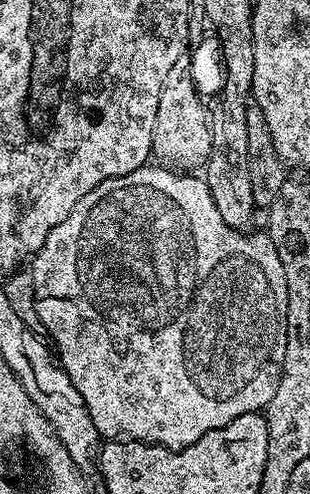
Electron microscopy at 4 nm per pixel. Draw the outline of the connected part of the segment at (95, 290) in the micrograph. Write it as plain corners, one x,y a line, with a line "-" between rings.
148,164
129,172
129,176
117,176
97,184
97,188
81,196
73,212
69,212
69,216
65,216
53,232
49,232
45,244
29,262
37,316
59,363
65,368
69,380
73,380
73,388
81,392
81,400
85,400
85,408
89,408
89,416
93,416
93,424
104,439
124,438
182,450
201,440
201,436
237,420
237,416
262,411
269,400
273,400
287,343
285,271
281,268
281,259
277,257
277,248
273,248
270,236
265,232
249,233
231,227
221,218
203,176
176,172
158,164

